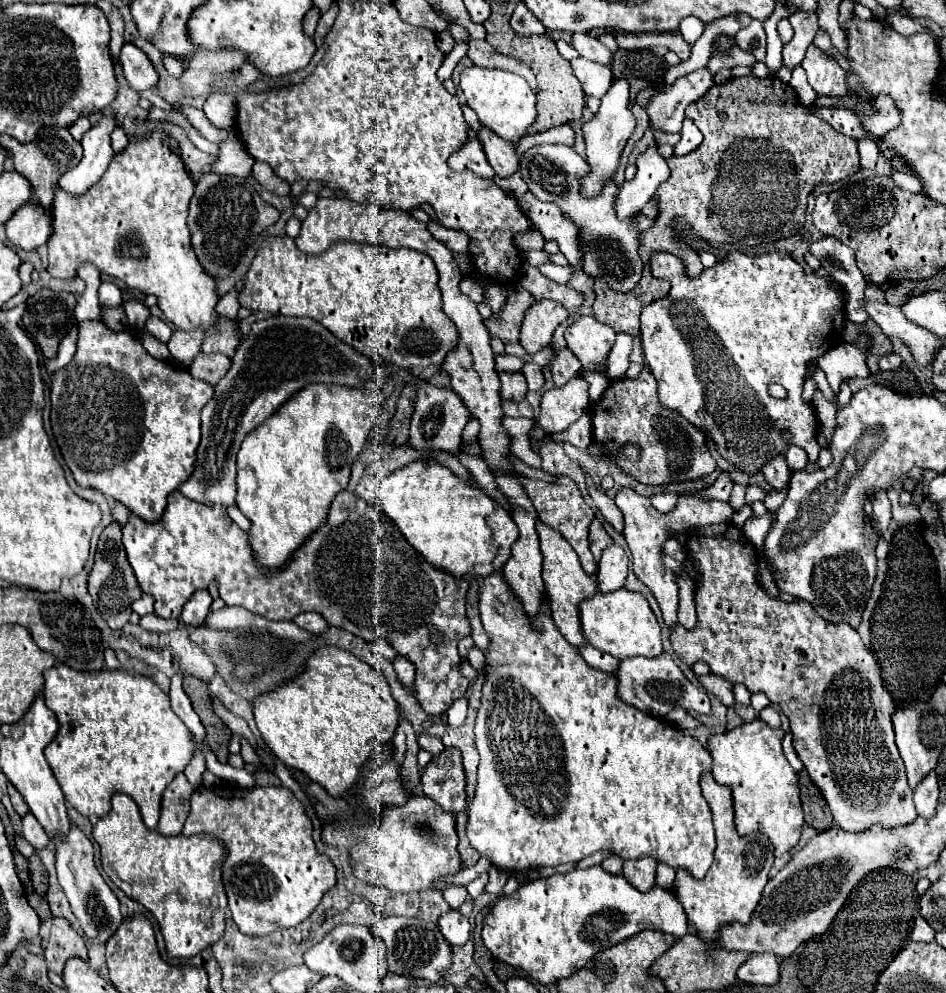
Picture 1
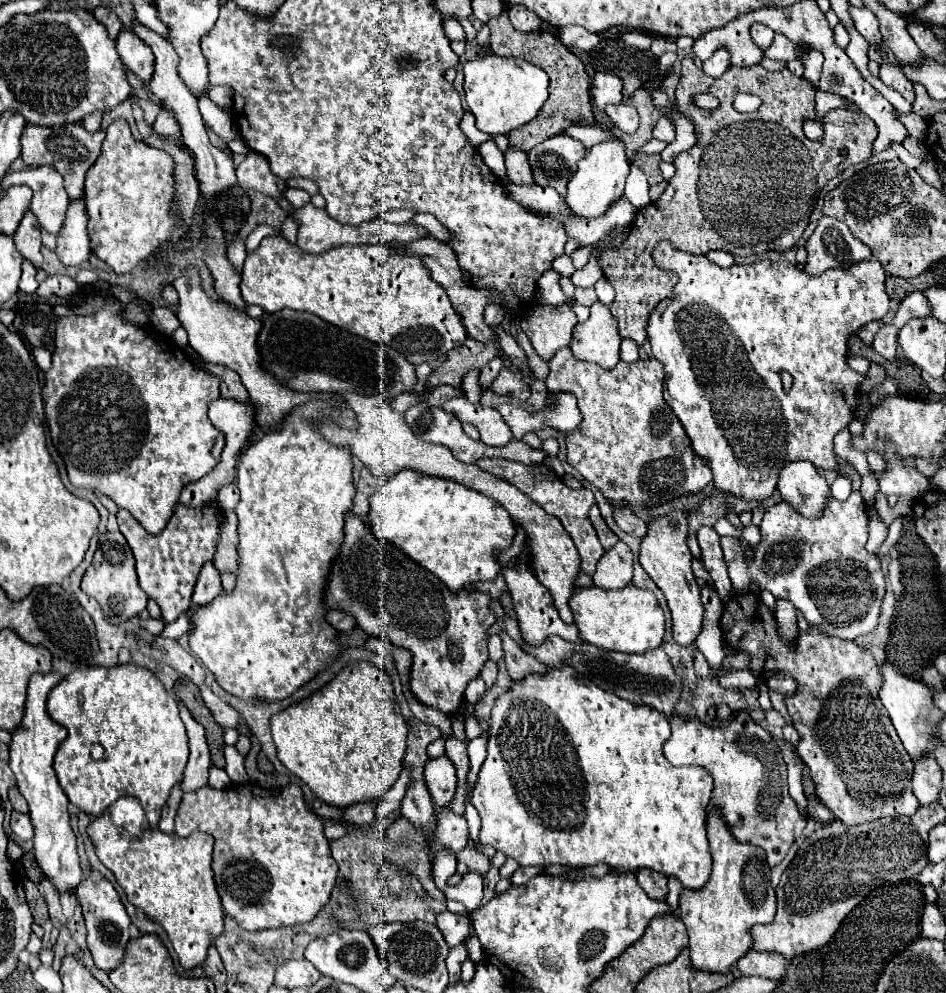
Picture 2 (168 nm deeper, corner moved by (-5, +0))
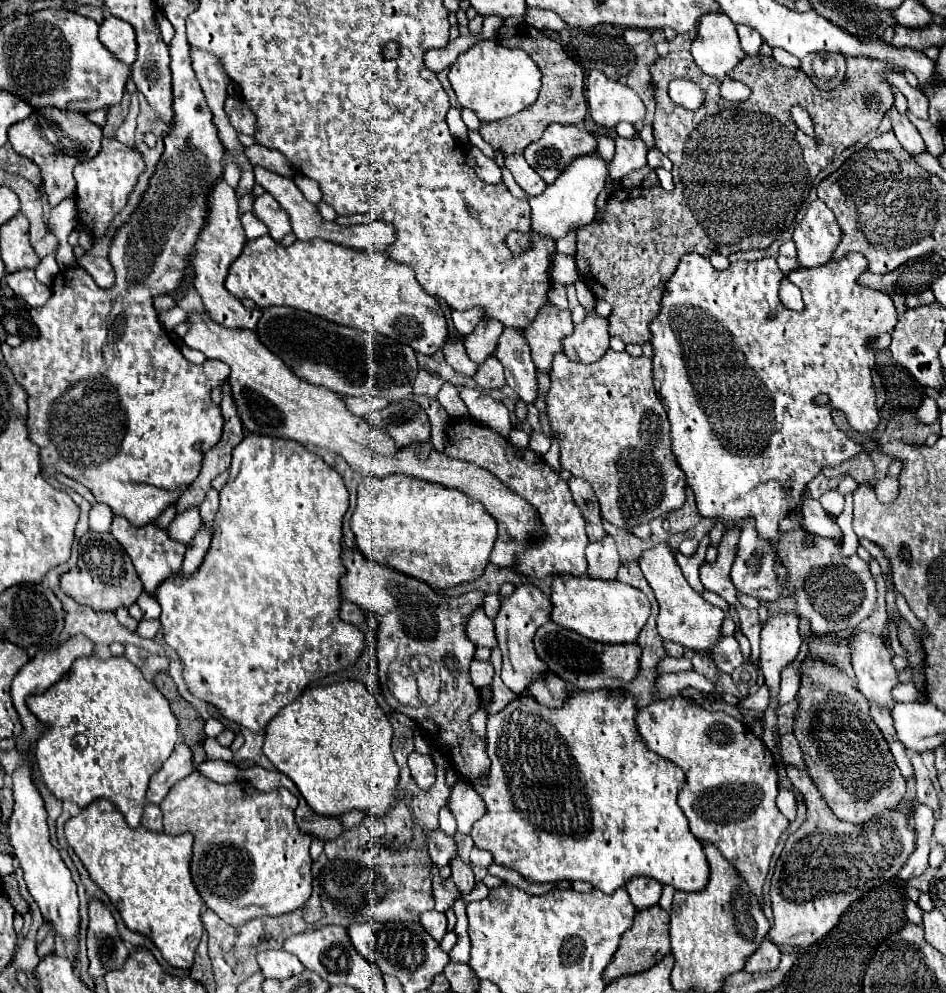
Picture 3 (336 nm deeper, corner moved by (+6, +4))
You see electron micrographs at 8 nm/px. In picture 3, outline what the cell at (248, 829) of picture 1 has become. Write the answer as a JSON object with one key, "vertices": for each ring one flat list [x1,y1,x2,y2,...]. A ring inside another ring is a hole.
{"vertices":[[197,770,183,778,165,800,159,804,163,812,165,834,175,832,191,832,195,836,193,842,193,858,191,858,191,876,197,892,203,902,227,924,241,926,259,916,281,916,301,908,311,896,311,858,309,846,311,840,305,836,293,816,293,808,297,806,297,798,287,788,275,788,269,792,261,792,249,782,231,782,219,784]]}

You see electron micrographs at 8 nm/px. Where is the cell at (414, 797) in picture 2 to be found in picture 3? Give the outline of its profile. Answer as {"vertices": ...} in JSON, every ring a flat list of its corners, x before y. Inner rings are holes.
{"vertices":[[440,829,437,832,429,832,429,854,431,860,441,868,441,866,449,866,449,860,457,858,457,842,455,836,447,836]]}

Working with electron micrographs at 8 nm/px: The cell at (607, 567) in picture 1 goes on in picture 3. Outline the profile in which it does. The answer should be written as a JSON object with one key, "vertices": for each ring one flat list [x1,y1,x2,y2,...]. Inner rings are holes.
{"vertices":[[605,536,599,542,593,542,585,550,589,570,587,574,591,578,601,578,601,580,613,580,619,570,619,556,617,556,617,546,611,536]]}

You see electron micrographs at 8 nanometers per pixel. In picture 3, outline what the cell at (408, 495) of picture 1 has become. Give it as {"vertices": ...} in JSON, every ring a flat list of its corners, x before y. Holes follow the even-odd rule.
{"vertices":[[363,476,357,490,357,508,351,516,351,530,359,550,373,564,409,574,435,590,447,590,457,584,477,580,489,564,489,552,497,538,495,520,481,508,481,504,477,504,477,500,471,500,455,488,415,480,411,476]]}

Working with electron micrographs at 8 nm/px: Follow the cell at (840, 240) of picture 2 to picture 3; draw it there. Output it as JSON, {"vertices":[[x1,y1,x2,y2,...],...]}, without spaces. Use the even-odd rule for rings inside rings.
{"vertices":[[815,200,795,228,793,240,797,244,799,264,803,268,813,268,831,260,833,248,837,248,841,240,841,228,833,212,821,200]]}

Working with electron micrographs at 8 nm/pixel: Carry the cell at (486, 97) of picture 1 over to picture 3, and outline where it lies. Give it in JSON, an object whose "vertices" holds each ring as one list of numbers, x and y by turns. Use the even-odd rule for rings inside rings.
{"vertices":[[481,40,465,50,449,70,449,82,463,108,477,112,479,120,501,120,521,112,537,100,541,72,531,56,517,48,505,48,497,40]]}

